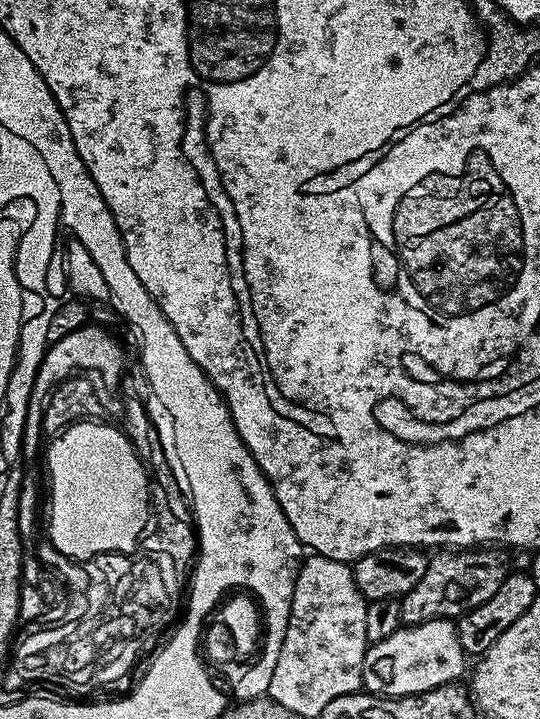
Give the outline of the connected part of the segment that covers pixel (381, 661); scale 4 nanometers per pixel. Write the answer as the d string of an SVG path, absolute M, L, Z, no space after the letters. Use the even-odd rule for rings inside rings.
M449 618L446 620L427 620L421 624L401 626L390 638L382 638L382 642L372 644L364 655L364 683L363 691L374 696L413 696L422 694L426 690L434 690L443 684L455 684L464 672L466 654L460 645L457 621Z

